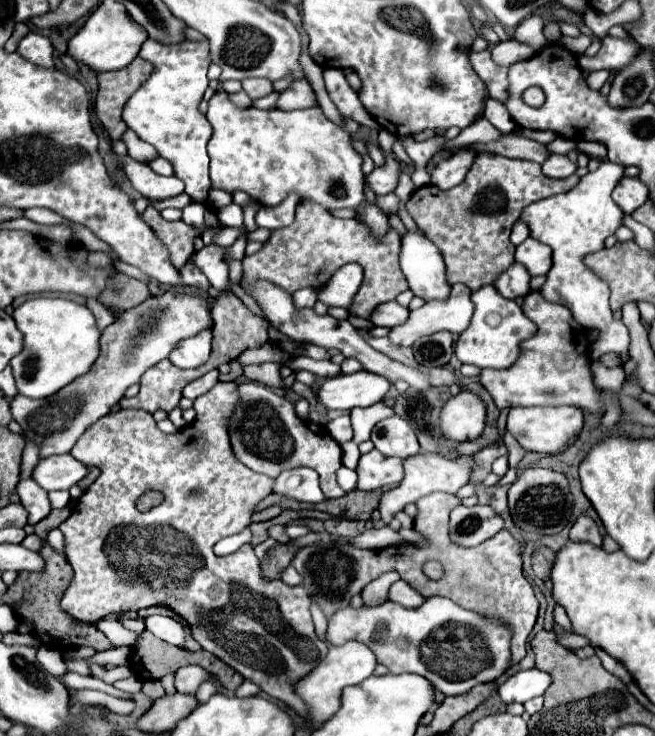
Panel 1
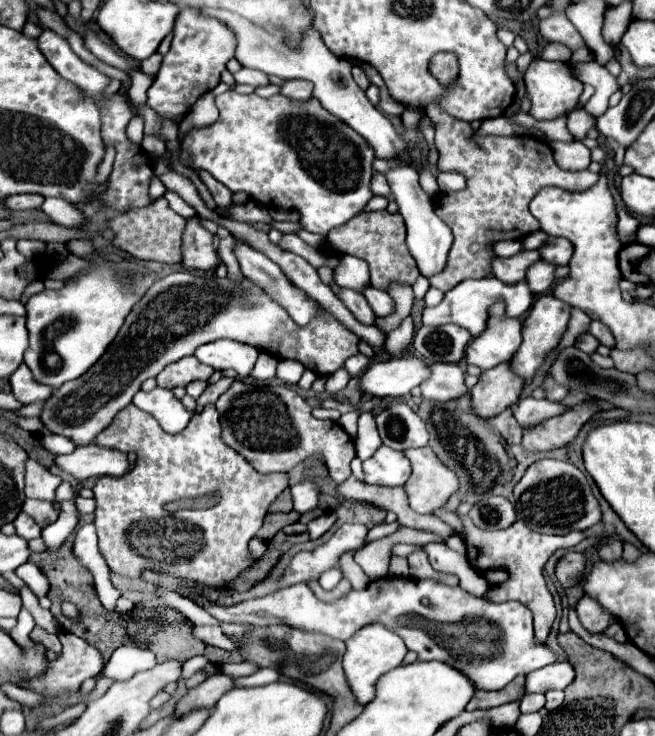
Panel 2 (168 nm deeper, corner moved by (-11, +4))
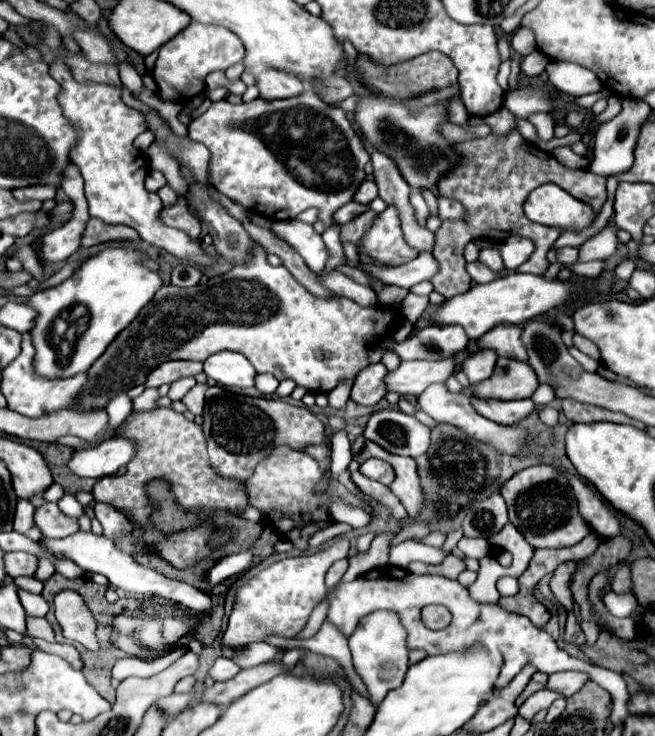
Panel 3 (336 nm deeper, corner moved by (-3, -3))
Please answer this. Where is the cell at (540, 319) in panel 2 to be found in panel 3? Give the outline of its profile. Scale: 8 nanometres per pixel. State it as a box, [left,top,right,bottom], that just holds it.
[478,325,528,363]

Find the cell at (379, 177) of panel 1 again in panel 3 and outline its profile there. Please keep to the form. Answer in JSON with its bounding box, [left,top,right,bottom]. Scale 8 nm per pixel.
[354,179,378,205]

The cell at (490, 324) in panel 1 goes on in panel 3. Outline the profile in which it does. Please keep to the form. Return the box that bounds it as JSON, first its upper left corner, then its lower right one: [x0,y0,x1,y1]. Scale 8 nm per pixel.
[460,349,496,385]

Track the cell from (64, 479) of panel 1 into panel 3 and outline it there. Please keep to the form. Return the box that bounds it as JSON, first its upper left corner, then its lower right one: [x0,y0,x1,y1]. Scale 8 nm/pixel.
[68,439,136,479]

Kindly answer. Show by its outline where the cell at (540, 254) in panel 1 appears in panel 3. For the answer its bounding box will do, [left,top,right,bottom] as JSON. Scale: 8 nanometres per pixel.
[556,247,578,265]

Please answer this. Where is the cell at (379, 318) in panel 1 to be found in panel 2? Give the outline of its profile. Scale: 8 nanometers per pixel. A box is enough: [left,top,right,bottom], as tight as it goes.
[362,284,394,316]

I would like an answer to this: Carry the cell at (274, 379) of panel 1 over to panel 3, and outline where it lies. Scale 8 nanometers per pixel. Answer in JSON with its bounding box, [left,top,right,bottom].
[204,351,256,387]

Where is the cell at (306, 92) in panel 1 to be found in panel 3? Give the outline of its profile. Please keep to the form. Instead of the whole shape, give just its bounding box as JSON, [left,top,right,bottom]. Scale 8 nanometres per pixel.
[256,69,304,99]

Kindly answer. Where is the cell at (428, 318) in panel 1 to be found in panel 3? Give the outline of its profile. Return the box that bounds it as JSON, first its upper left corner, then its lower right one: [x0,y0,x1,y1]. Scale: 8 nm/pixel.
[430,273,586,339]

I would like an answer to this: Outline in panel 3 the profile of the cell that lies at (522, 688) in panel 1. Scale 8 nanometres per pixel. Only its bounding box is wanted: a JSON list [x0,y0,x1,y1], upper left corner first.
[546,671,588,697]

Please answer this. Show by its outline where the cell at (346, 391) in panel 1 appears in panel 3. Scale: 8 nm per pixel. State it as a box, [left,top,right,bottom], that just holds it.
[384,359,454,395]

